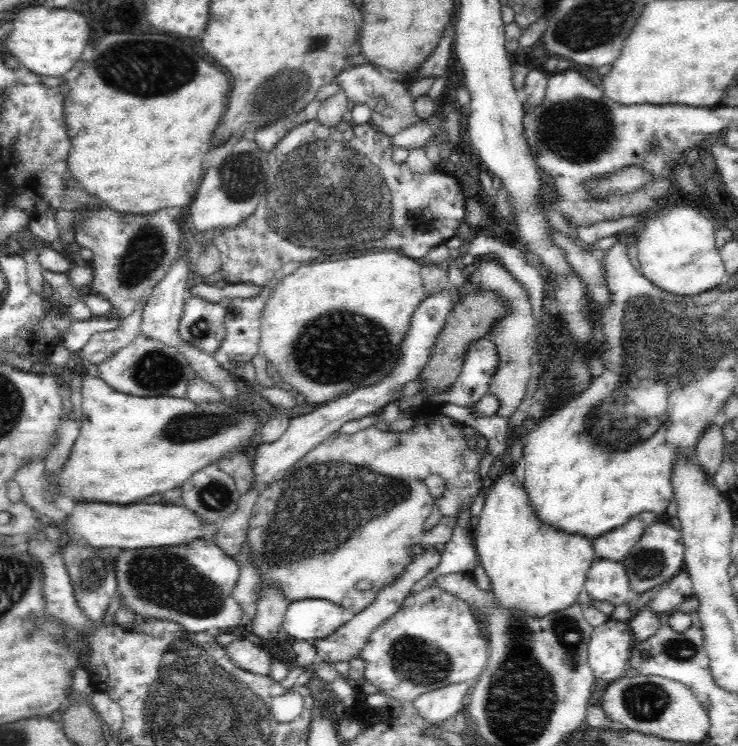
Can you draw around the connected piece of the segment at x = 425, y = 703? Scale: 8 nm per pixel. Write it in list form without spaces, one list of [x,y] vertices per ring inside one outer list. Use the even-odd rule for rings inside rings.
[[[462,681],[427,692],[412,700],[418,713],[432,723],[449,719],[454,713],[466,709],[473,682]]]

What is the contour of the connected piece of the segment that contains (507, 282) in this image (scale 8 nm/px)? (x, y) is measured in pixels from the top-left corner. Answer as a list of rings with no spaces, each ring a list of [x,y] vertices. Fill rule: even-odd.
[[[496,256],[477,260],[476,264],[467,271],[467,281],[474,294],[476,292],[493,292],[499,296],[501,304],[509,310],[494,321],[494,326],[485,334],[490,343],[496,347],[498,364],[490,377],[487,394],[498,401],[498,409],[495,415],[498,418],[510,418],[522,403],[528,392],[528,382],[532,377],[530,360],[536,350],[538,323],[536,315],[528,297],[528,291],[522,287],[518,279],[510,274],[510,271],[498,260]]]

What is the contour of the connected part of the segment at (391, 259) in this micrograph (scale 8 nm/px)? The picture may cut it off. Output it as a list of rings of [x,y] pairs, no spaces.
[[[378,252],[378,254],[360,256],[360,258],[348,258],[348,260],[340,260],[340,262],[320,262],[320,264],[300,268],[296,271],[296,274],[290,274],[290,276],[282,278],[276,288],[269,294],[268,302],[266,302],[261,316],[257,354],[266,358],[267,362],[272,362],[284,385],[292,392],[306,397],[306,403],[310,406],[312,404],[322,406],[339,396],[381,384],[380,382],[384,382],[388,376],[393,374],[396,366],[400,363],[403,356],[401,348],[411,328],[412,316],[414,316],[420,302],[425,299],[421,267],[414,259],[402,256],[400,253],[382,252],[380,254]]]

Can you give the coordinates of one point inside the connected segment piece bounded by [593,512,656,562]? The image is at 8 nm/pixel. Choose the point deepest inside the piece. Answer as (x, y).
(614, 545)

